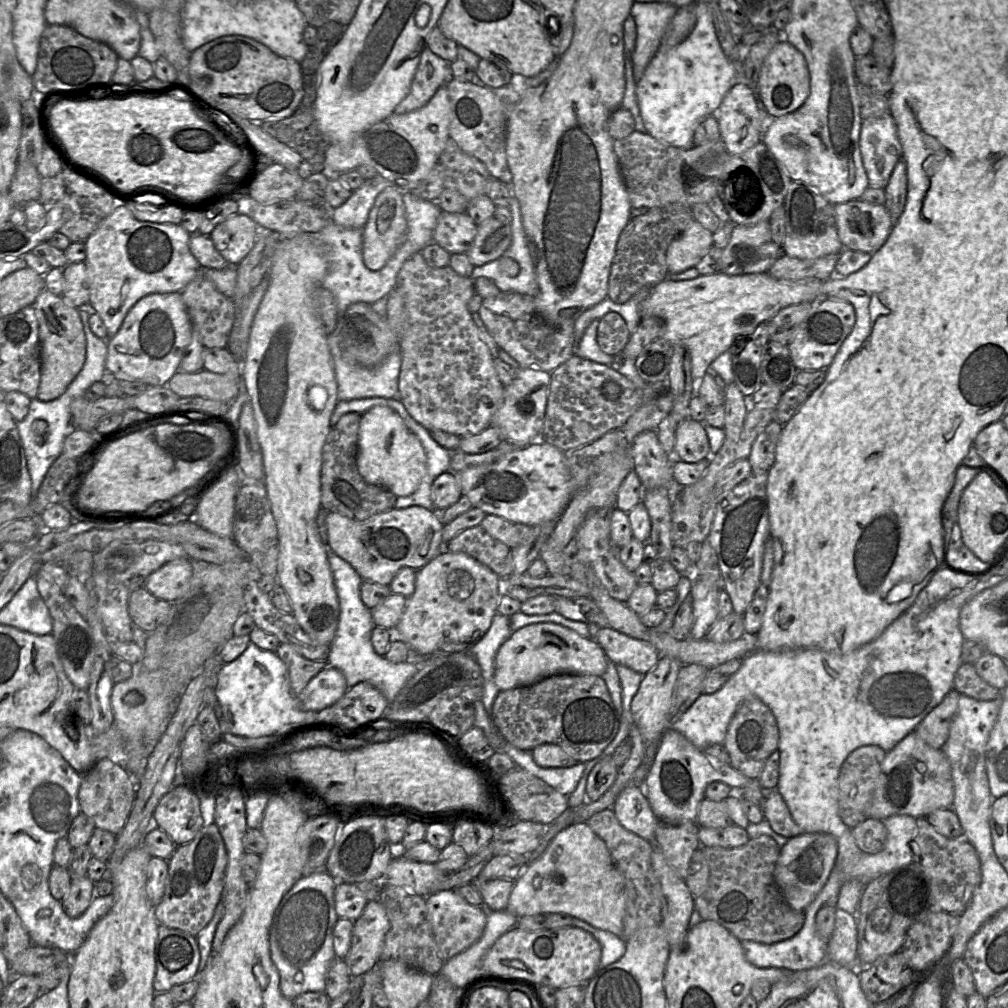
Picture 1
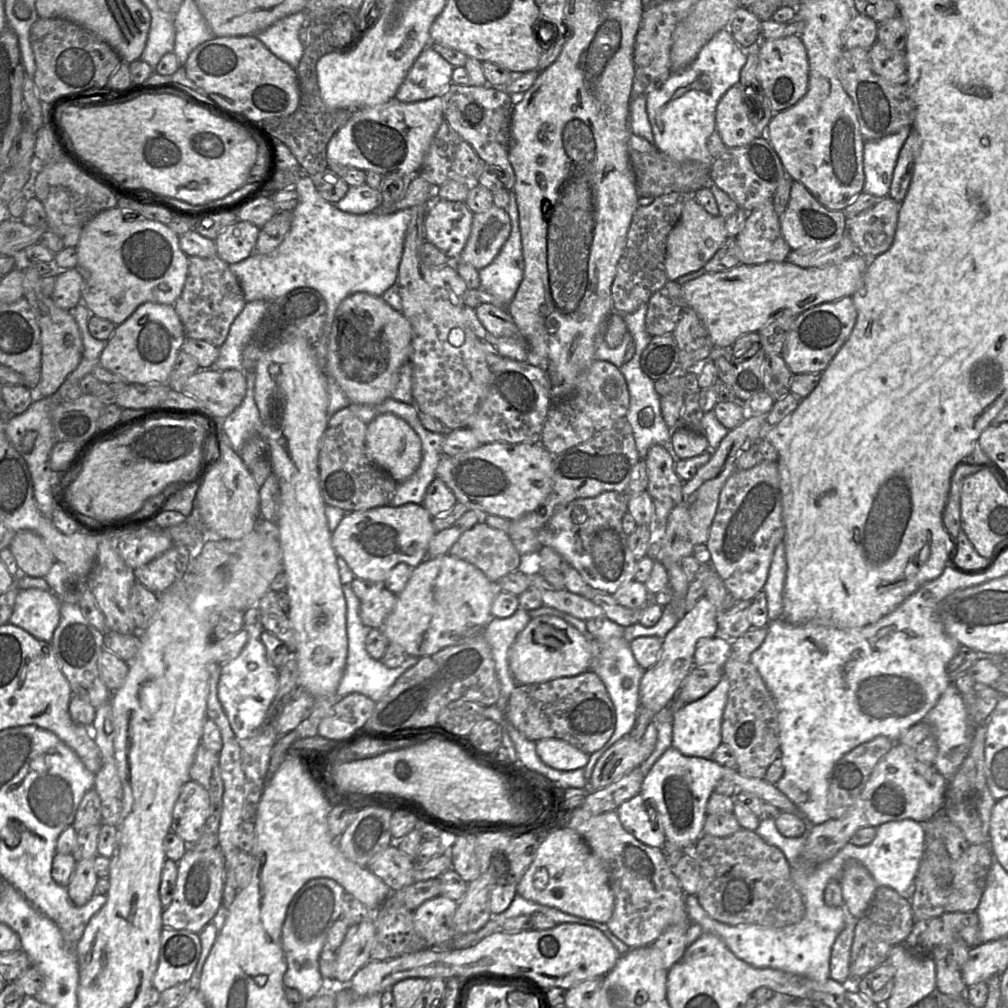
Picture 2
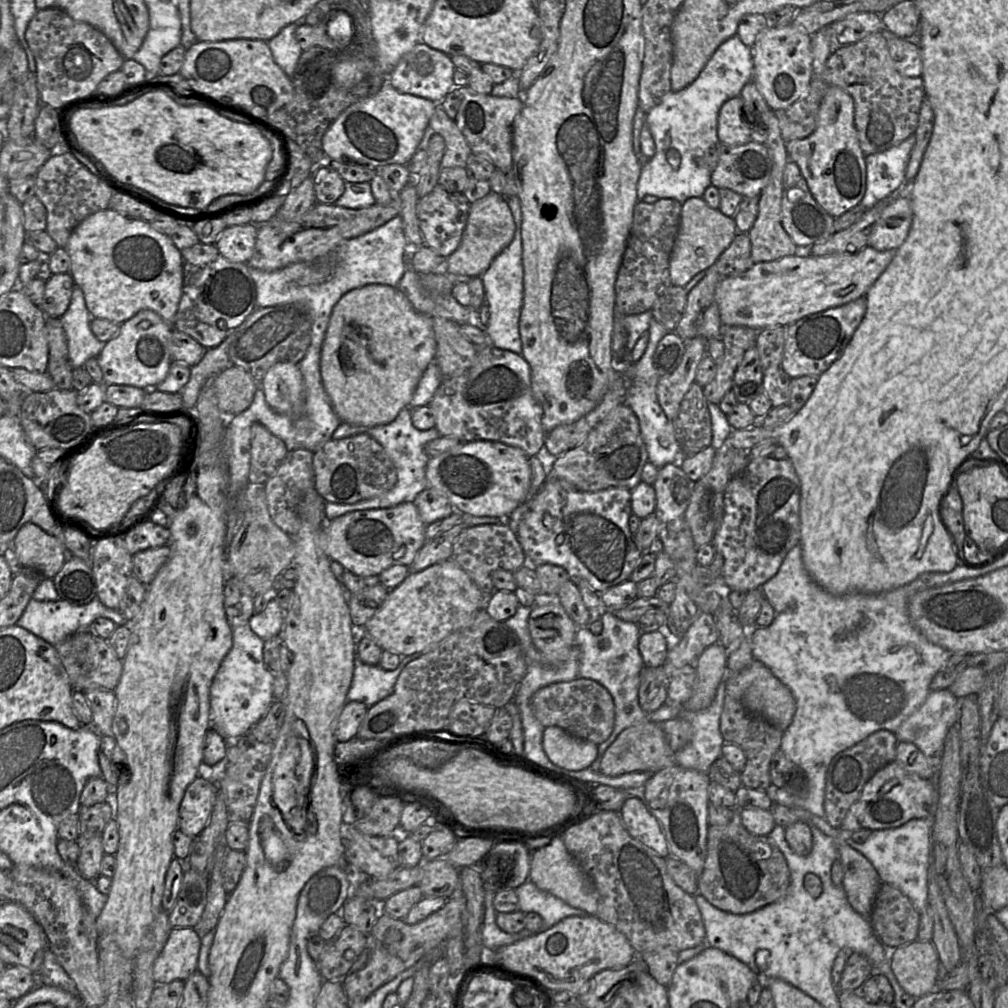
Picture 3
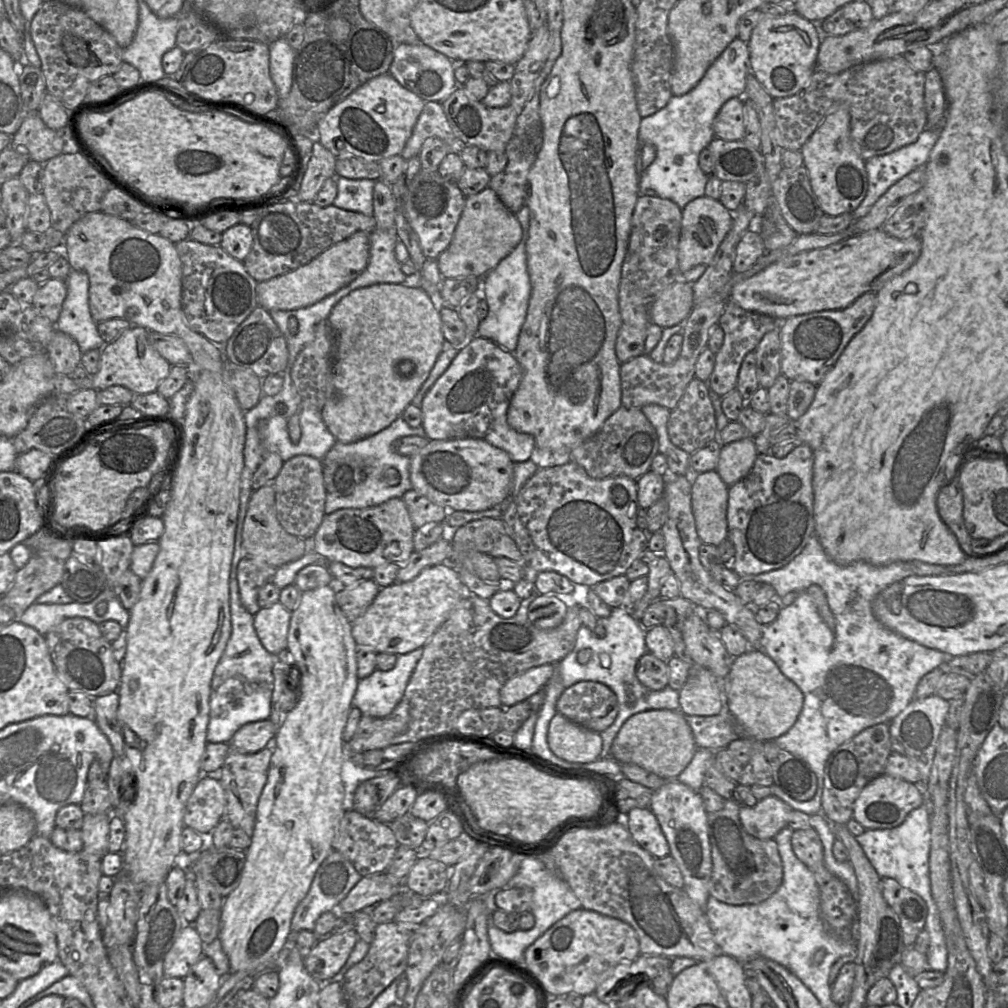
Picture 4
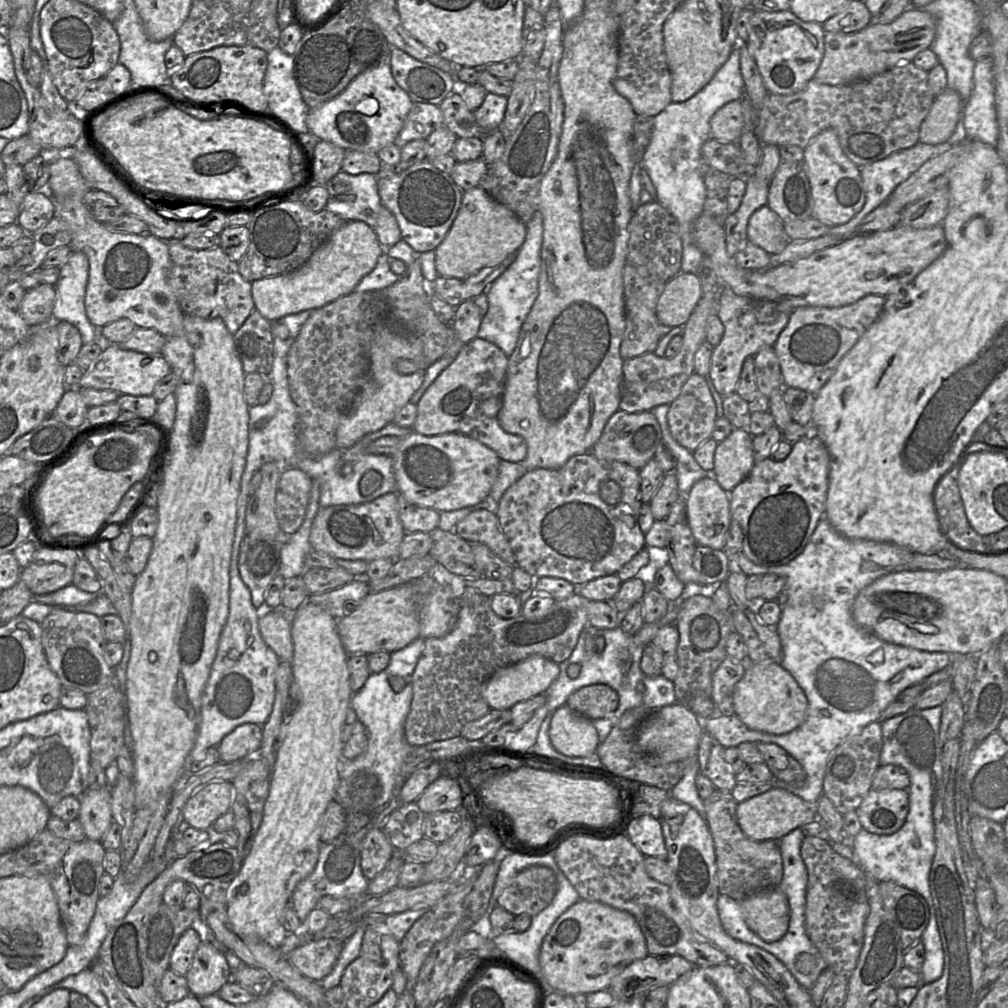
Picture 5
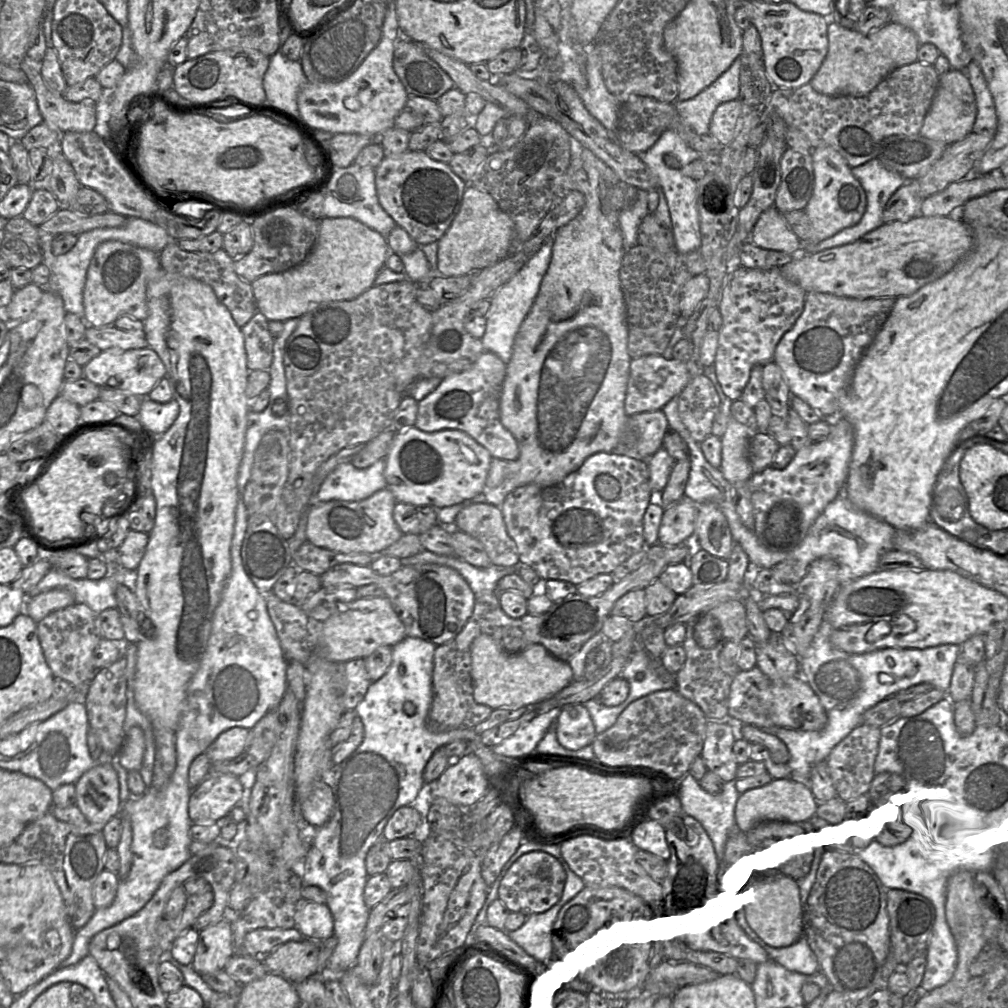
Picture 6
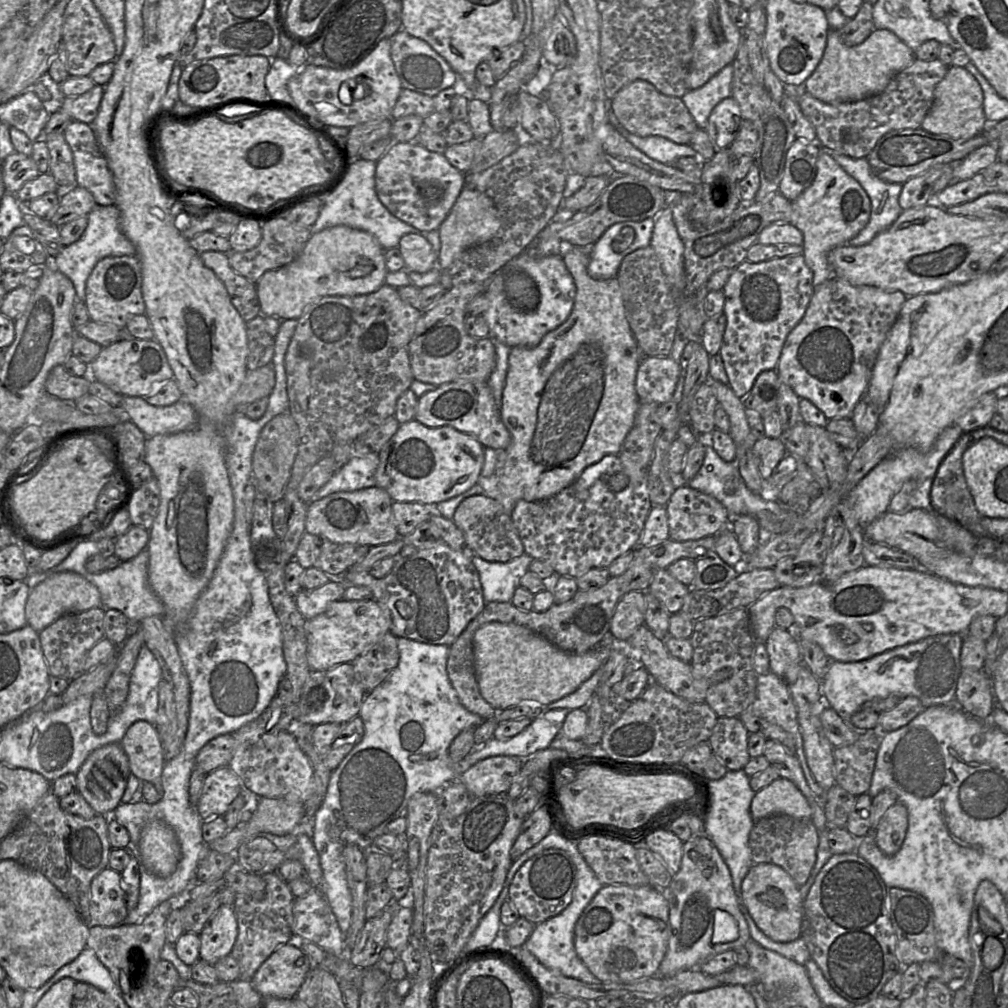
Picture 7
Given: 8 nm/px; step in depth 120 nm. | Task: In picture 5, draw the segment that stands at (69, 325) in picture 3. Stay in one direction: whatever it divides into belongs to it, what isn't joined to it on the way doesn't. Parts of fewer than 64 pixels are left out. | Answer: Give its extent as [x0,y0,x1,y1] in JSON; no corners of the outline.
[53,251,99,344]

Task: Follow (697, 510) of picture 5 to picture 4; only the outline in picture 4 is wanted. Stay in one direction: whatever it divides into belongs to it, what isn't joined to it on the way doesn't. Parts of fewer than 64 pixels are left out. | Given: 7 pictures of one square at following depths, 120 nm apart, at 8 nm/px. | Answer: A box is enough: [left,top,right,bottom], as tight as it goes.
[692,470,728,547]

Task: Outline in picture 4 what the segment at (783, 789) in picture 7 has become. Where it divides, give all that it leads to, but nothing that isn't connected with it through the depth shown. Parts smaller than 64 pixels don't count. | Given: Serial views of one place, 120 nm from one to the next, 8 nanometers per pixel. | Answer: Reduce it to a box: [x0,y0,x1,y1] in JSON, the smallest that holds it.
[739,796,793,840]

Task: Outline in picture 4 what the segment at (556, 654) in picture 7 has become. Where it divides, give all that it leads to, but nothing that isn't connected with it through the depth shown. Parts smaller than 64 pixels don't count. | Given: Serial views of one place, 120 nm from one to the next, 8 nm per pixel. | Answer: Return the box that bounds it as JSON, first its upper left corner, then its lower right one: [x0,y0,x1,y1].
[500,663,555,708]

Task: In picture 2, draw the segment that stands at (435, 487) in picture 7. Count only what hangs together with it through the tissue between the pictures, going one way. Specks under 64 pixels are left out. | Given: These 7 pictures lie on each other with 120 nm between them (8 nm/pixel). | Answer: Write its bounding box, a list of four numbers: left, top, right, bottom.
[436,442,554,520]

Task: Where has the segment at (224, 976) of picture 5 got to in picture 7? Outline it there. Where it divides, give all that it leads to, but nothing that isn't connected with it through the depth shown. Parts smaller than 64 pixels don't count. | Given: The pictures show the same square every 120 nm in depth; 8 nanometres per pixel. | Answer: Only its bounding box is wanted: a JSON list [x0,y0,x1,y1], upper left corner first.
[199,905,238,964]

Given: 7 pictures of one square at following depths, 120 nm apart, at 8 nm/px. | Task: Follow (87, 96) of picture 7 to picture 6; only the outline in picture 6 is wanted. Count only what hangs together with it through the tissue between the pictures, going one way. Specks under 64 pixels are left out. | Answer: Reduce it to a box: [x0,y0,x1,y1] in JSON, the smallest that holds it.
[20,58,97,134]

